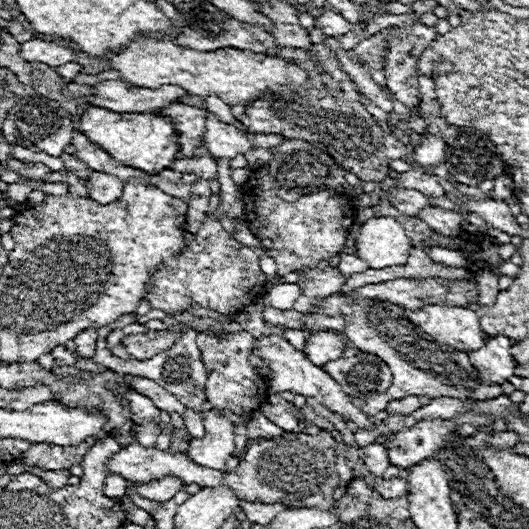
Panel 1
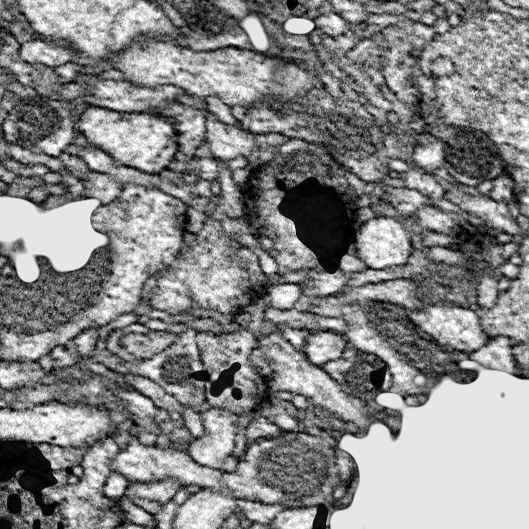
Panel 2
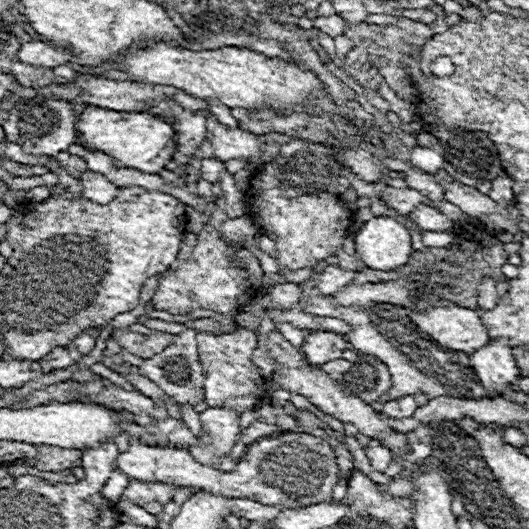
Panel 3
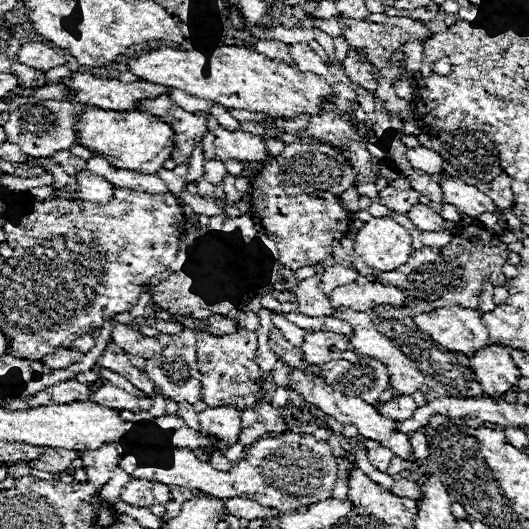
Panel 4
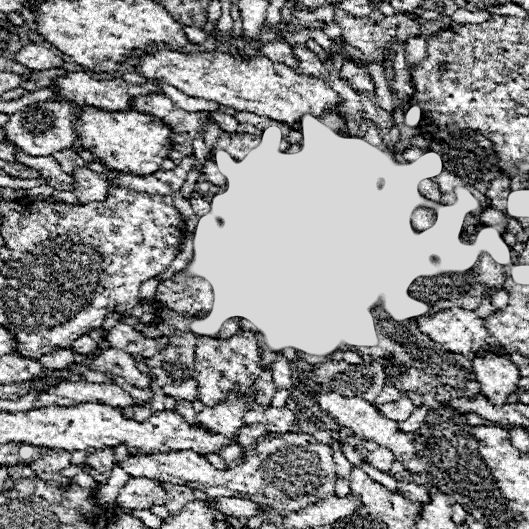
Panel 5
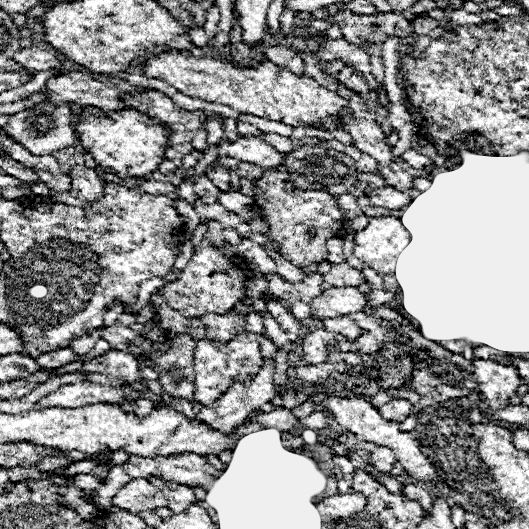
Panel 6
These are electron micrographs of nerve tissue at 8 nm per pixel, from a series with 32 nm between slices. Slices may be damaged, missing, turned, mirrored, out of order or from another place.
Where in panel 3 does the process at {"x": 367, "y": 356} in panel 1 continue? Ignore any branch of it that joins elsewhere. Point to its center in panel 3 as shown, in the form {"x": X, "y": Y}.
{"x": 368, "y": 378}

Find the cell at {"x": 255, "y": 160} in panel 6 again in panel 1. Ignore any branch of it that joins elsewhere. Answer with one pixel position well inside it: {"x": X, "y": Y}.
{"x": 222, "y": 139}

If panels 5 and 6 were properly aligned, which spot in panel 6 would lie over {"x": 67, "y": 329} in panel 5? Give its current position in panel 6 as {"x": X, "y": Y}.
{"x": 67, "y": 329}

